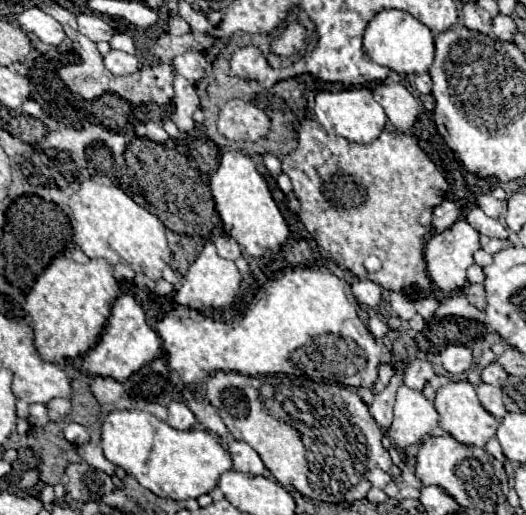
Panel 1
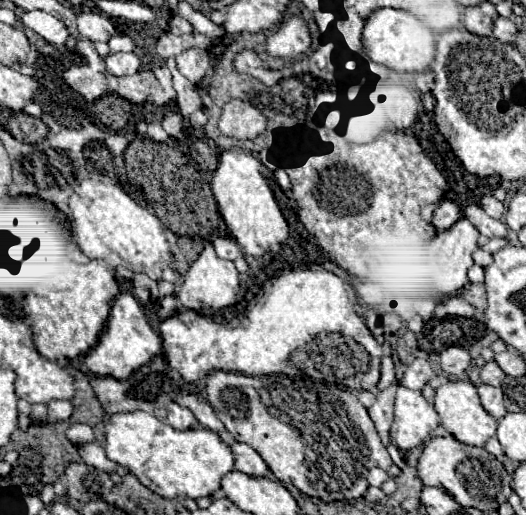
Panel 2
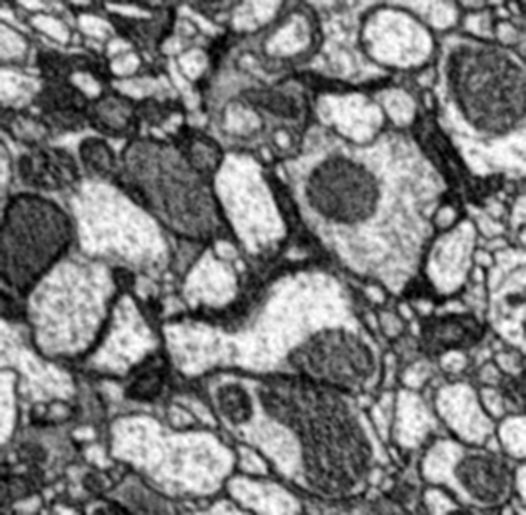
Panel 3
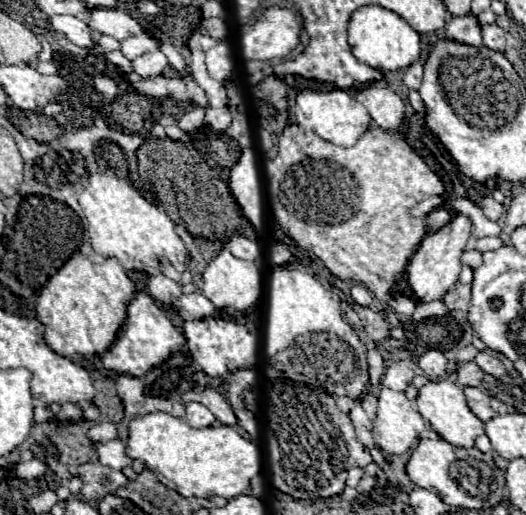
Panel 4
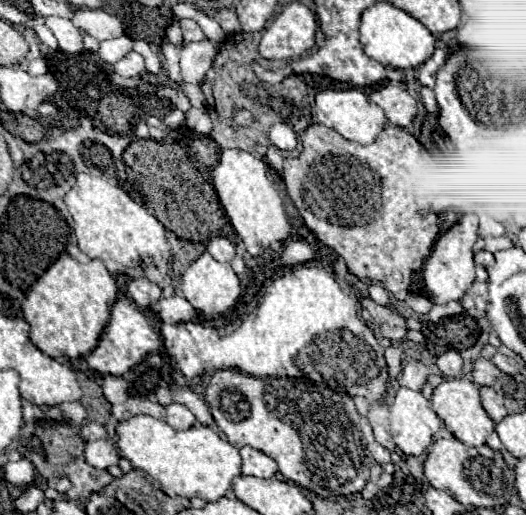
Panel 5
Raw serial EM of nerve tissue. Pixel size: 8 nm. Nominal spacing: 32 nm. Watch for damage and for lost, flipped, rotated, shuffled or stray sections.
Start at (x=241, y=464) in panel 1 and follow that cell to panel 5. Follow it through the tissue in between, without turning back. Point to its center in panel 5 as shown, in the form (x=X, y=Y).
(x=255, y=464)

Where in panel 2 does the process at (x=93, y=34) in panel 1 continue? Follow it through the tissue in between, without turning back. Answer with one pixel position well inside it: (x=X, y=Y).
(x=92, y=25)

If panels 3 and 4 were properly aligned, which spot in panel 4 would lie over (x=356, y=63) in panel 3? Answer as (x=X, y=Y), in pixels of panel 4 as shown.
(x=343, y=64)

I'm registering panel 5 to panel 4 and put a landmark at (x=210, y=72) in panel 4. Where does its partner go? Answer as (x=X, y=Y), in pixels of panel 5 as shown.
(x=184, y=74)

